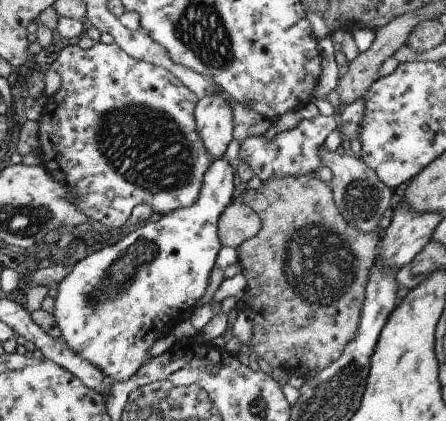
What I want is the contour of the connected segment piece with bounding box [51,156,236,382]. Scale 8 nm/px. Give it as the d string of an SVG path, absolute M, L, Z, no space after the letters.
M223 156L213 159L211 164L209 164L209 168L207 168L205 174L203 174L203 182L201 182L197 200L195 200L191 206L177 208L177 210L173 210L173 212L169 212L169 214L163 214L163 216L159 216L159 220L156 222L153 222L153 220L149 218L149 222L145 222L143 226L133 230L133 232L122 234L120 239L115 243L104 246L101 250L88 254L85 258L83 257L82 260L79 260L73 268L71 268L71 271L67 273L67 276L56 286L57 294L52 298L53 312L51 312L51 314L53 320L55 320L55 326L57 326L59 332L61 332L60 338L65 342L65 346L69 346L69 350L71 350L75 356L83 358L83 360L86 360L89 364L93 364L97 370L101 370L103 377L107 376L107 378L109 378L110 382L125 382L127 378L133 376L133 374L150 359L149 356L147 356L147 350L151 348L153 342L170 333L171 329L177 326L181 320L187 319L191 315L195 302L205 294L208 278L214 274L215 271L215 256L217 251L222 247L217 238L216 224L223 209L232 202L233 174L235 174L235 172L236 170L232 168Z

